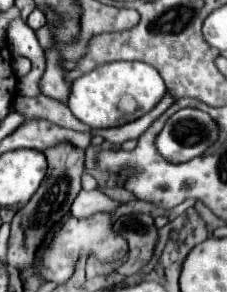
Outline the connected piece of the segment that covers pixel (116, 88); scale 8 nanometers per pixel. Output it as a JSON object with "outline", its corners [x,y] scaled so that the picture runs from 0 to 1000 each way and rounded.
{"outline":[[[485,212],[361,253],[317,281],[300,370],[317,390],[396,438],[493,438],[564,425],[661,384],[722,329],[731,295],[696,240],[634,212]]]}

